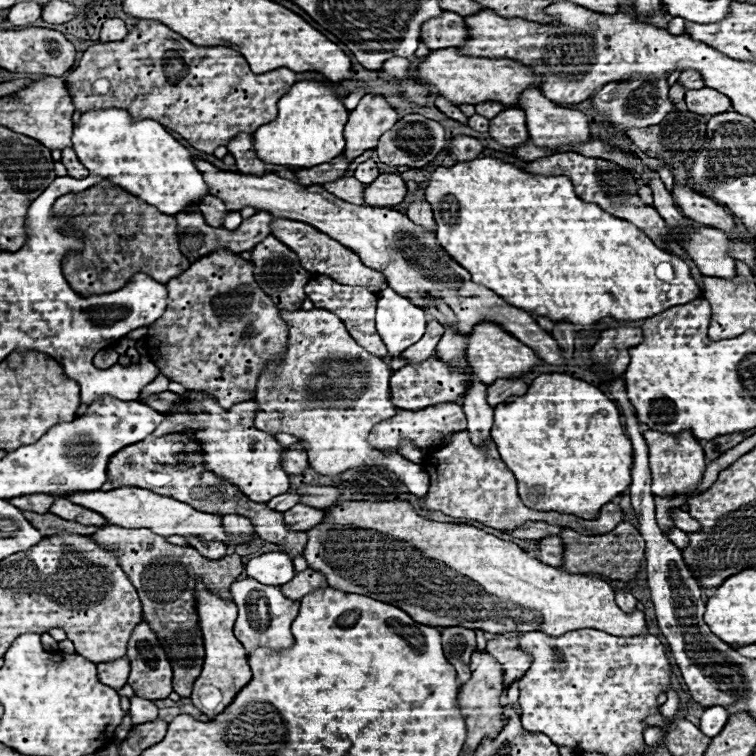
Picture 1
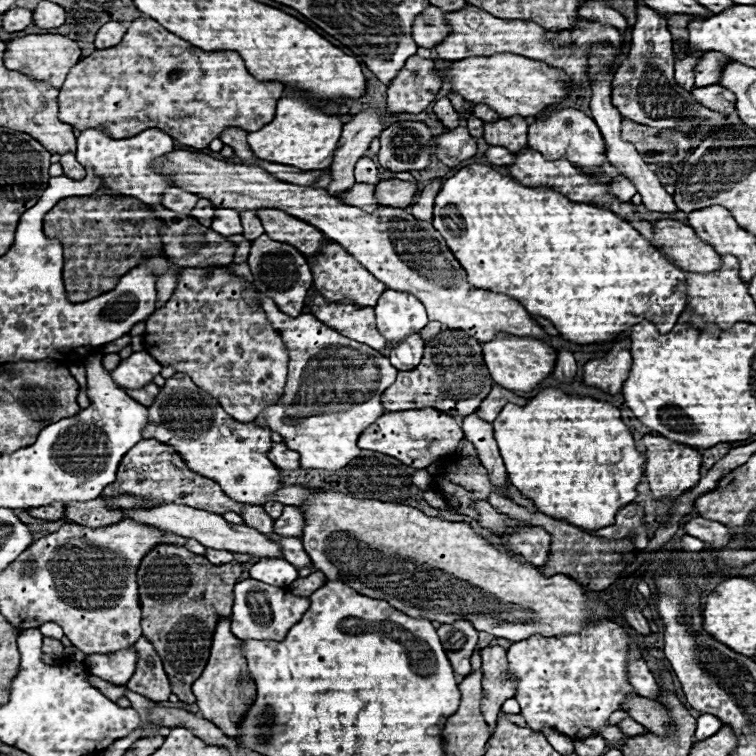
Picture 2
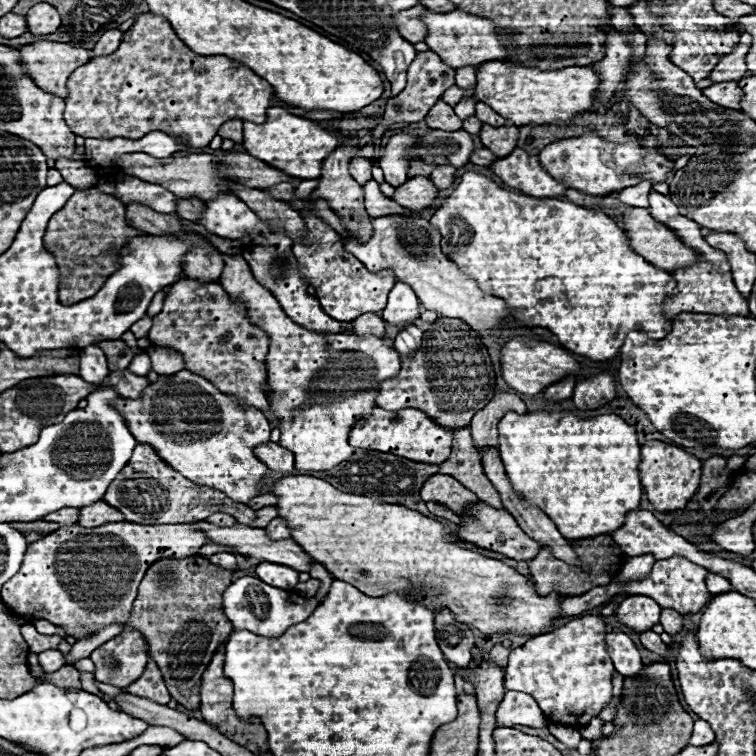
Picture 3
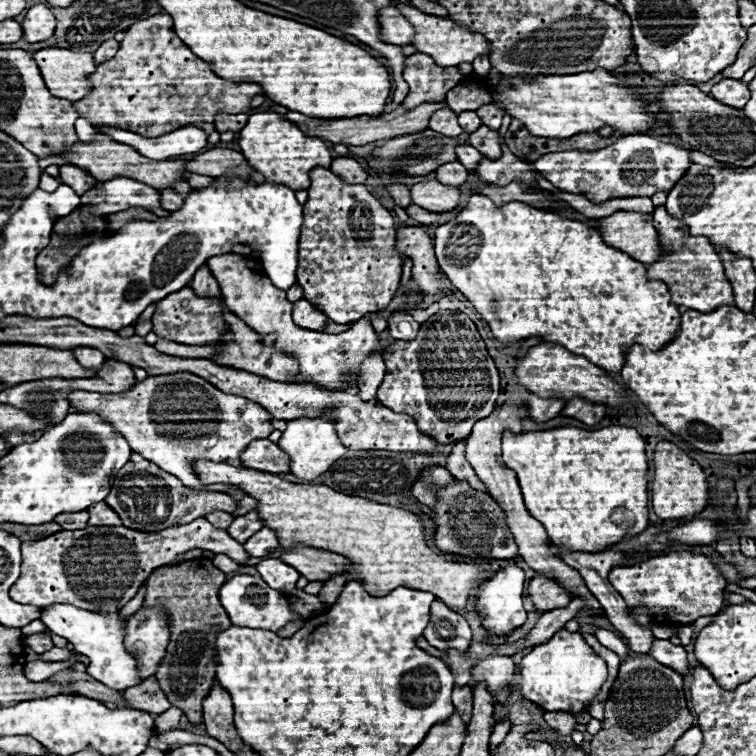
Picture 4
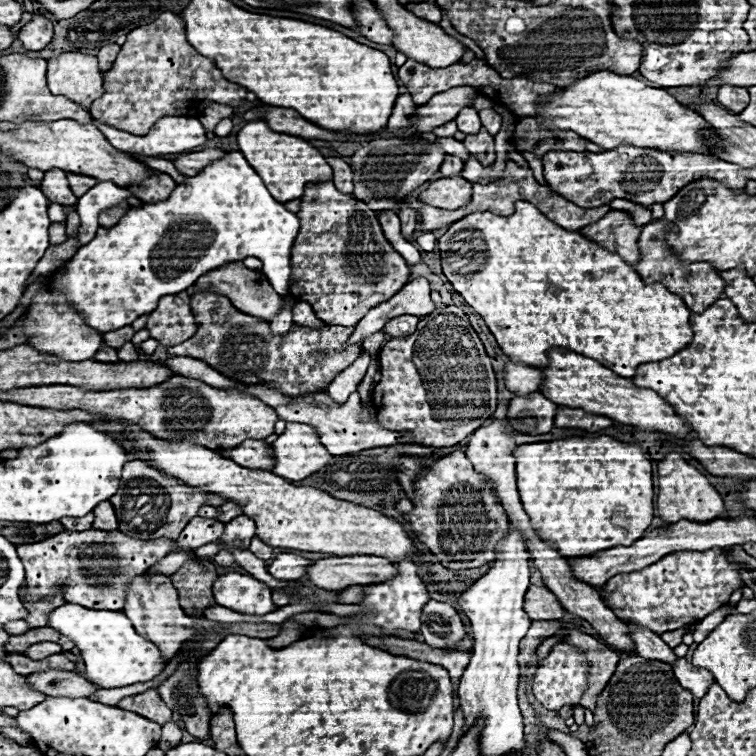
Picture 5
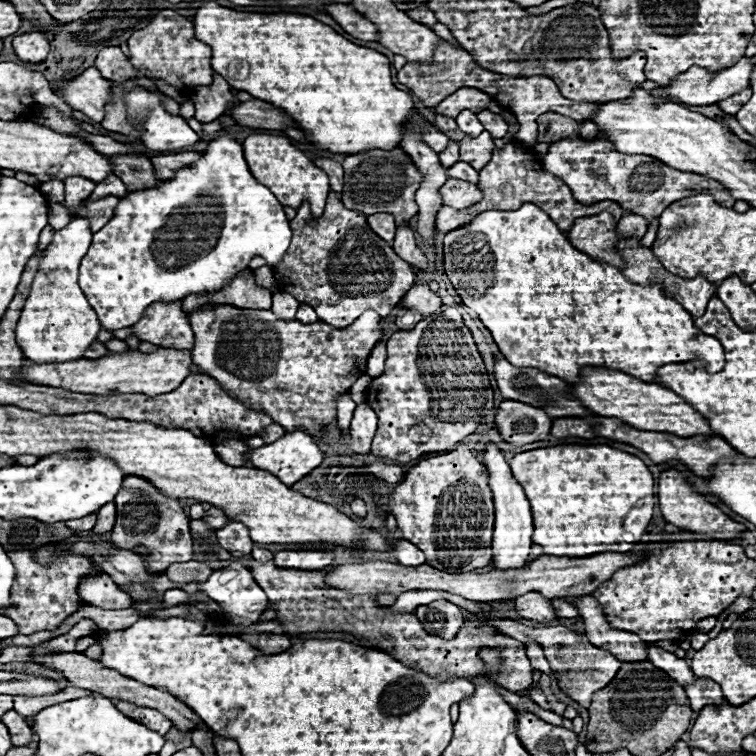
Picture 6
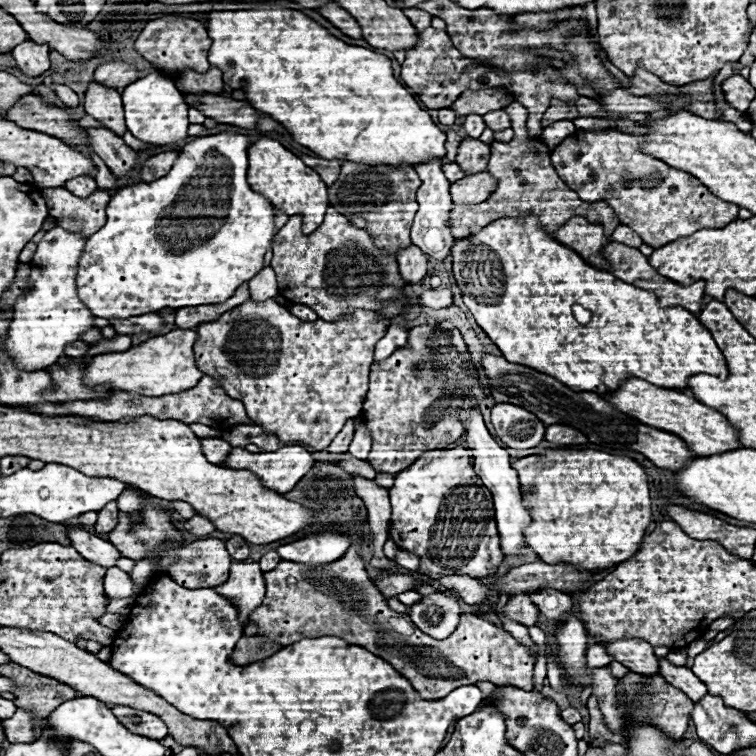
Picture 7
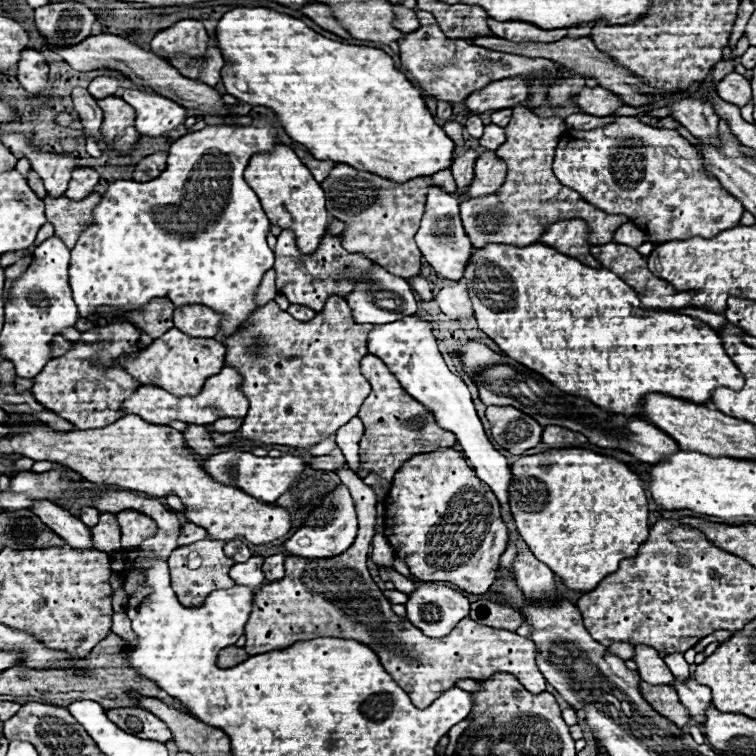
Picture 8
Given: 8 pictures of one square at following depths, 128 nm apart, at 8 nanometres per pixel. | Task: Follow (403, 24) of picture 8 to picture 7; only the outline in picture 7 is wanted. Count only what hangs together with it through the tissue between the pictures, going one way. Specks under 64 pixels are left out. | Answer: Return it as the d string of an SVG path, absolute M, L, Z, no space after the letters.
M406 8L404 14L410 18L410 22L414 24L414 28L416 28L418 32L430 28L430 20L432 20L432 16L430 16L428 12L422 12L422 10L418 10L418 8Z

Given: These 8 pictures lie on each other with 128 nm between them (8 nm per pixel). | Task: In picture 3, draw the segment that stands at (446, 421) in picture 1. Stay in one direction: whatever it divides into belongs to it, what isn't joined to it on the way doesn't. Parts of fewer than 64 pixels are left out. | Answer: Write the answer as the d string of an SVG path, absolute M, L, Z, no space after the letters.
M376 406L372 414L360 420L350 432L350 444L354 448L390 452L390 454L396 454L414 462L422 462L422 464L442 464L442 460L450 456L452 438L454 438L454 430L442 428L418 408L404 408L404 410L388 412Z

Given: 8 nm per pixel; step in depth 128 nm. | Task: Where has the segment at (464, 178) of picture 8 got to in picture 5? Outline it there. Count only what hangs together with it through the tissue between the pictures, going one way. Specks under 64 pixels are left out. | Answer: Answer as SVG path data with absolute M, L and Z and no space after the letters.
M480 128L478 134L466 136L464 146L472 156L476 156L482 164L494 164L496 150L494 150L494 138L486 132L486 128Z

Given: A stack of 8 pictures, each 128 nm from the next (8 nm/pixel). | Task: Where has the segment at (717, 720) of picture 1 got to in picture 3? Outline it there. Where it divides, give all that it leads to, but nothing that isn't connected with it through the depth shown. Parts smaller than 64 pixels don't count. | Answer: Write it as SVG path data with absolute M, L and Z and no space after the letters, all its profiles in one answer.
M696 720L694 722L694 734L690 738L692 746L706 746L714 740L714 730L710 728L710 724L706 720Z

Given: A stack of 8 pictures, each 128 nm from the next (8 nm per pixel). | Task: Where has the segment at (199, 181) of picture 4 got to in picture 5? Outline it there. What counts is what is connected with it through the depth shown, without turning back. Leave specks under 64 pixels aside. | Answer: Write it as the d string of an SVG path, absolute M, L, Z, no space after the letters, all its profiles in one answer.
M132 154L134 158L138 158L138 160L142 160L146 166L150 166L150 168L154 168L154 170L158 170L158 172L166 172L168 176L172 176L174 178L174 182L178 182L178 184L182 184L184 180L188 180L188 176L182 176L176 168L174 168L174 164L170 162L170 160L164 160L164 158L144 158L144 156L136 156L136 154Z

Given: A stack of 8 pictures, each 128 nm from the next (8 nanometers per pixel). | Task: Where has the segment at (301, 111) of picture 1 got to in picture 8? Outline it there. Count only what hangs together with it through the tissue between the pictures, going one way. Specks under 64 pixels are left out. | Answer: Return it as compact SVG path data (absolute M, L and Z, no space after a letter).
M280 144L274 146L270 154L252 156L244 172L244 178L260 198L270 222L278 224L280 228L294 230L298 248L306 254L314 252L320 244L320 238L324 236L324 228L328 224L328 212L320 184L314 180L310 170L300 162L294 150Z

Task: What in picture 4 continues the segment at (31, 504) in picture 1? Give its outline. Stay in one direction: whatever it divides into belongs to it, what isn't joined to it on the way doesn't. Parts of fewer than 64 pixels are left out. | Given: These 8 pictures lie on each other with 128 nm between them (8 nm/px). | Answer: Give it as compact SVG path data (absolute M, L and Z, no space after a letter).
M74 512L74 514L62 514L56 516L54 522L58 522L62 526L62 530L80 530L86 528L88 522L88 512Z

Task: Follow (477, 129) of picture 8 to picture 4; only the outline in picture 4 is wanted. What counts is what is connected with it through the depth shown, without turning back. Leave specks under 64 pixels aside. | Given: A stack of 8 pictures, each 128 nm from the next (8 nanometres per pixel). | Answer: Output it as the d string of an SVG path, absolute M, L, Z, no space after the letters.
M460 112L458 114L458 120L460 120L460 126L464 128L464 132L474 132L474 128L478 128L478 126L482 126L482 122L480 122L480 118L476 116L476 112Z

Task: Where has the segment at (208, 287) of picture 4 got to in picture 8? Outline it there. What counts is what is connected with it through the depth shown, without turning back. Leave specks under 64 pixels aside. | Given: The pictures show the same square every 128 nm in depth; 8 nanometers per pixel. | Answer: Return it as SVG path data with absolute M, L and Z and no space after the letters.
M330 296L324 304L324 310L308 322L294 320L288 312L280 310L274 300L266 306L256 308L248 322L238 328L238 332L222 340L222 344L226 346L224 364L240 372L240 390L248 398L250 410L244 418L244 424L236 432L221 434L214 430L212 424L208 425L212 440L218 446L226 446L238 438L246 438L264 444L310 448L336 434L340 426L344 426L350 418L358 414L358 408L370 394L370 384L360 372L360 360L368 354L366 342L372 328L374 326L370 324L356 324L350 306L340 296Z

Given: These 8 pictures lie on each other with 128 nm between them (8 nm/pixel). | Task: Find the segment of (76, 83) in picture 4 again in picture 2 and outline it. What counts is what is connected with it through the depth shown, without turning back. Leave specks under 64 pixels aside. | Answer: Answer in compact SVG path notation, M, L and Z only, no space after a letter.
M28 34L22 38L14 38L6 42L4 52L4 66L8 70L16 70L34 80L44 80L56 88L62 86L66 74L74 64L78 64L78 60L80 60L80 46L62 34Z

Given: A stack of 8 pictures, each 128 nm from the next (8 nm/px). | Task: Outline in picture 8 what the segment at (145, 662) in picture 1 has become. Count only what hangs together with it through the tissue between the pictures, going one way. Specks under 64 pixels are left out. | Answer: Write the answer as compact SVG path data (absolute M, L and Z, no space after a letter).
M114 708L108 710L108 718L124 732L130 732L138 738L162 740L162 742L168 742L172 738L168 726L142 708Z

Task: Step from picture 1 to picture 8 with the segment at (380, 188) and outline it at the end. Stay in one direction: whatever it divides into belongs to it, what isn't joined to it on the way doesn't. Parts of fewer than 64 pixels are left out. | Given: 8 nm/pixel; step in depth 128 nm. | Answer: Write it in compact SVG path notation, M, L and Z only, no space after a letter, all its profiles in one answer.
M484 152L476 160L474 168L474 180L466 188L466 192L460 196L462 200L466 198L478 198L478 196L488 196L494 194L506 178L506 164L498 160L494 152Z

